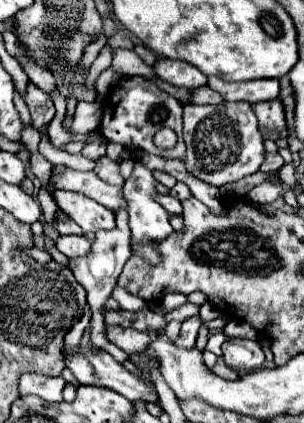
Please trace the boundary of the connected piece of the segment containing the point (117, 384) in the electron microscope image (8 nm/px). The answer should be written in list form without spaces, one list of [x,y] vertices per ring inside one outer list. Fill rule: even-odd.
[[[76,349],[74,355],[66,357],[66,367],[76,375],[76,379],[82,385],[108,387],[128,397],[130,401],[146,401],[160,405],[156,389],[136,373],[130,373],[122,363],[118,363],[106,351]]]

